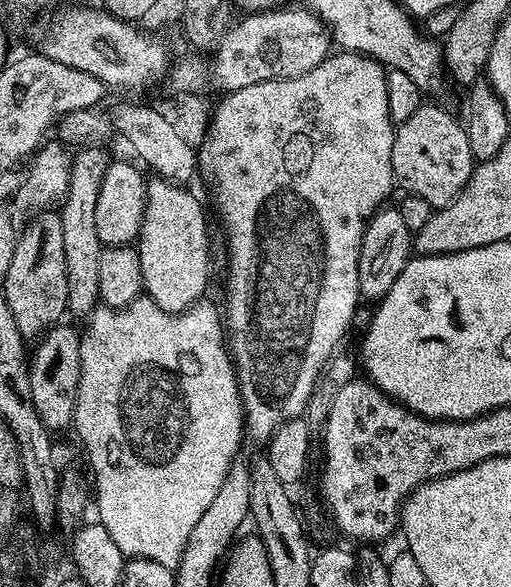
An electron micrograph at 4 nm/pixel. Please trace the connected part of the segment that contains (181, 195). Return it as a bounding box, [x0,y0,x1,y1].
[136,177,210,315]

